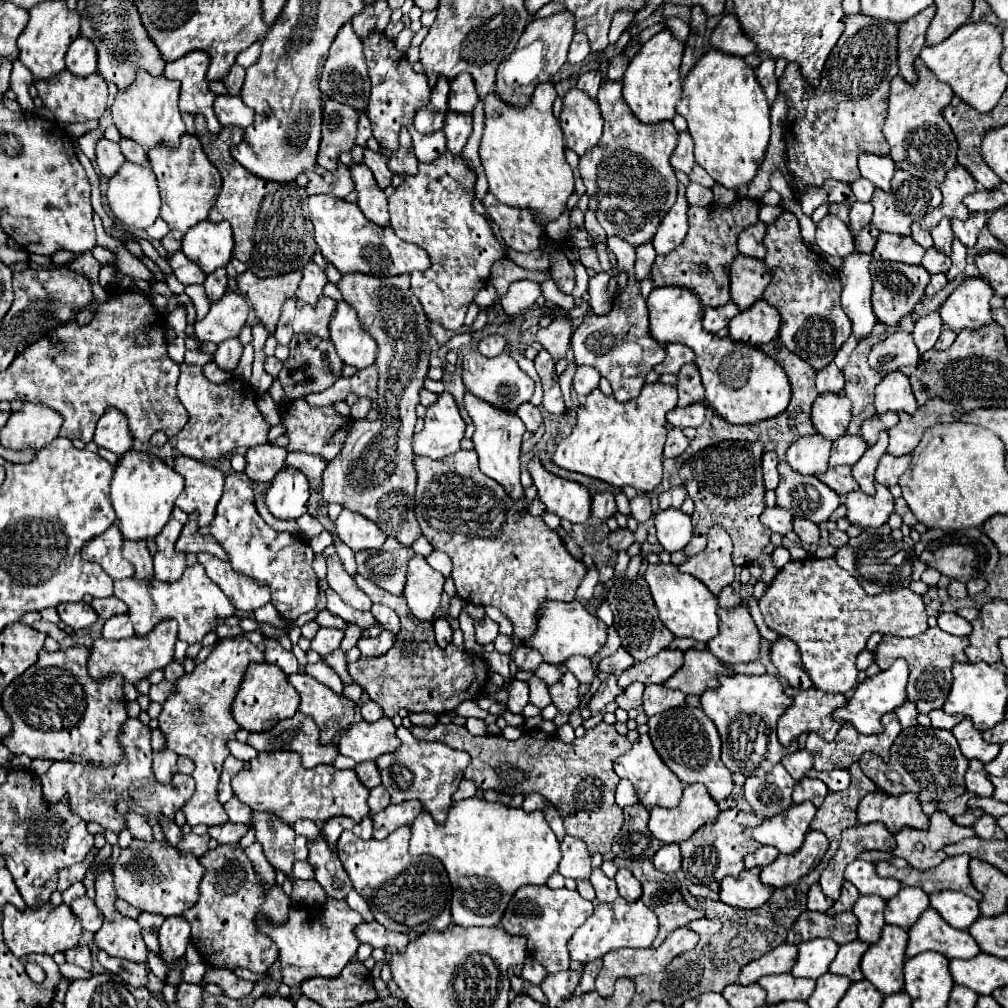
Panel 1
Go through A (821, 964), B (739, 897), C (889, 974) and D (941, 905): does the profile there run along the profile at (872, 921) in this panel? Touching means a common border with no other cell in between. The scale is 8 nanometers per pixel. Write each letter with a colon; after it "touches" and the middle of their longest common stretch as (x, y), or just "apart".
A: apart
B: apart
C: touches (880, 936)
D: apart

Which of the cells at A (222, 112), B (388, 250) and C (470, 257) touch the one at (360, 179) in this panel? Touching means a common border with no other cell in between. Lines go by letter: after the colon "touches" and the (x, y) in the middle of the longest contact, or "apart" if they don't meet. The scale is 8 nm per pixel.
A: apart
B: touches (368, 218)
C: touches (388, 212)

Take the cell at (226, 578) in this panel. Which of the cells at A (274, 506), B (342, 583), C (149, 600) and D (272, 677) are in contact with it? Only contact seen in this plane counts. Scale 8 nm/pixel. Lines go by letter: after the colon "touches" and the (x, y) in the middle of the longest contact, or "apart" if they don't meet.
A: apart
B: apart
C: touches (216, 585)
D: apart

